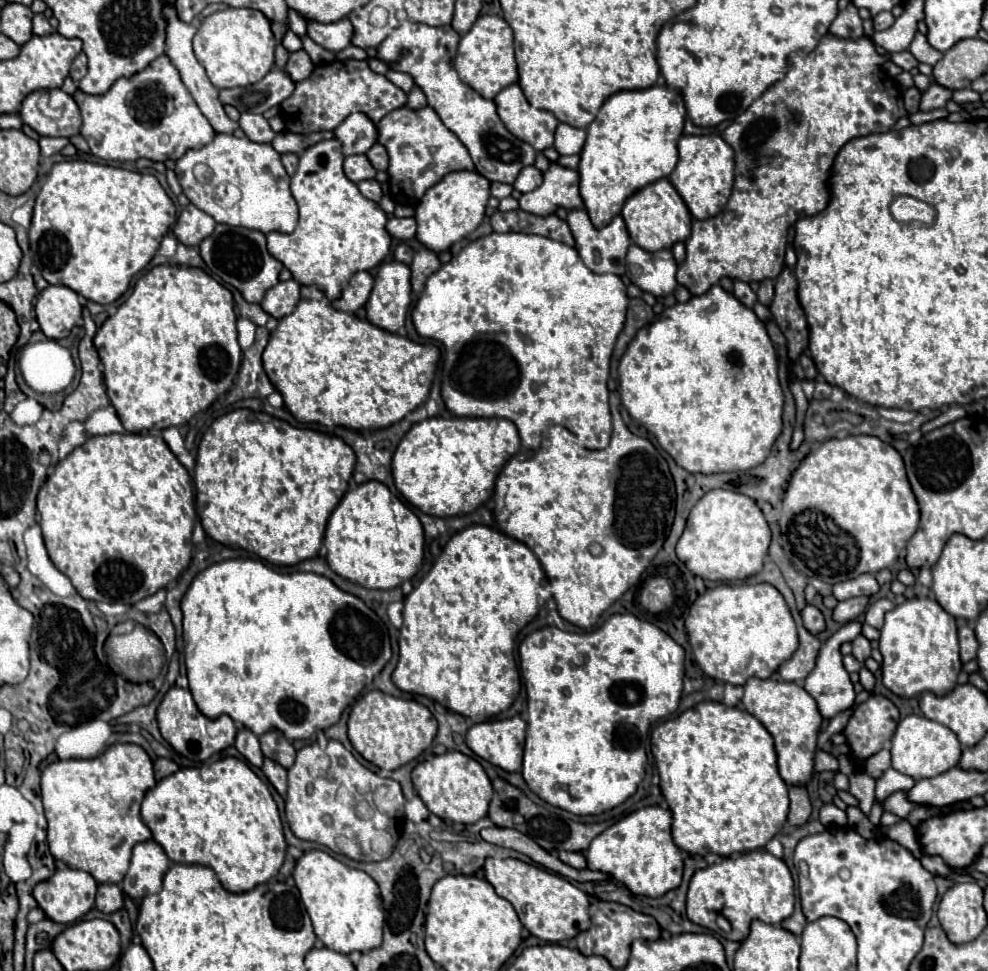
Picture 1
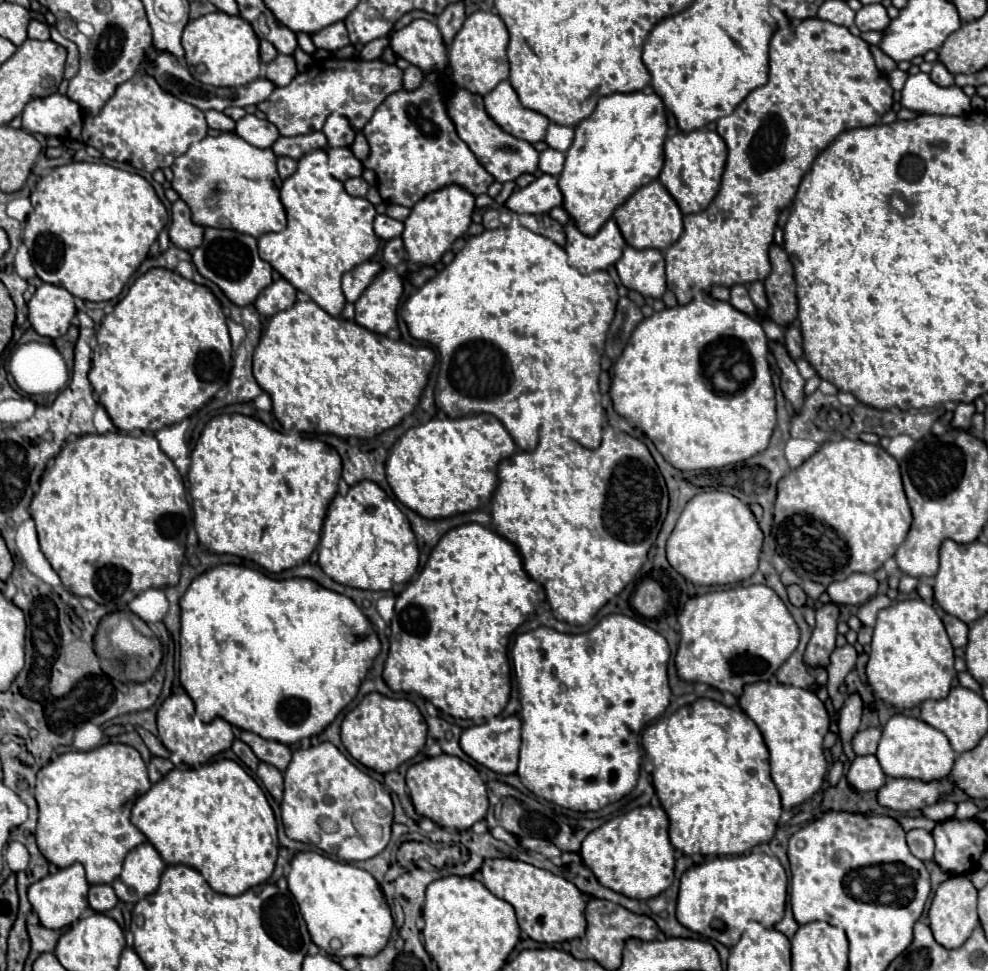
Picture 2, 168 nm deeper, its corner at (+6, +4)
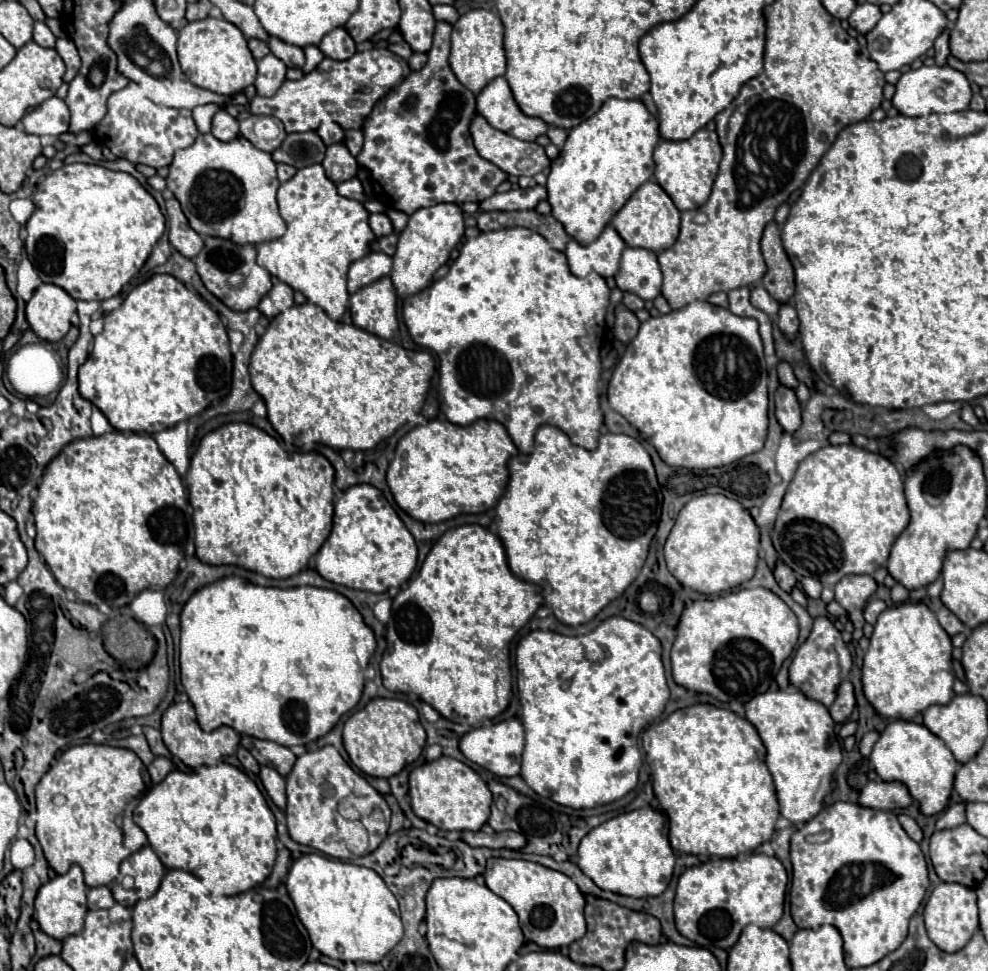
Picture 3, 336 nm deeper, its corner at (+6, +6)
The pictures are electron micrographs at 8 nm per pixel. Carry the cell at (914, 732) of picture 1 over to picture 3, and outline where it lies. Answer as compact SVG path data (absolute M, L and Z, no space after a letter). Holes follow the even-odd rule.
M891 720L873 746L869 760L885 782L901 782L907 786L911 798L919 804L921 814L935 816L947 806L953 792L957 762L941 738L931 734L925 726L907 720Z

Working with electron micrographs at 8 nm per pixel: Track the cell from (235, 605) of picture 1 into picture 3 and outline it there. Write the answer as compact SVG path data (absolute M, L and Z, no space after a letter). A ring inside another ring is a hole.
M227 576L223 580L213 582L211 586L205 586L197 590L187 604L181 610L181 646L179 646L179 660L181 660L181 684L197 712L197 722L205 732L213 732L219 726L229 726L237 734L273 740L281 746L307 746L309 742L319 740L321 736L329 734L329 730L339 722L339 718L357 706L361 692L363 692L363 670L369 664L369 656L375 652L375 636L371 628L363 622L357 608L339 592L313 588L313 586L301 586L301 588L263 588L247 584L245 580L237 576Z

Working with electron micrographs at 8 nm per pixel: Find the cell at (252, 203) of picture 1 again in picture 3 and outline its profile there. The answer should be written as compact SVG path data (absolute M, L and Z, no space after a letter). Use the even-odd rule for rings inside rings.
M199 134L191 146L177 150L165 180L197 234L225 238L237 246L257 246L285 234L275 200L279 188L275 166L269 152L257 150L241 136L233 142L221 142L213 134Z

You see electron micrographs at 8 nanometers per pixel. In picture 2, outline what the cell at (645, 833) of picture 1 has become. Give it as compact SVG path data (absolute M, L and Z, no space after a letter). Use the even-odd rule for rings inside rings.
M641 806L623 816L617 816L593 830L583 840L583 864L597 876L597 880L601 880L601 884L623 896L635 900L653 898L667 890L673 882L675 850L669 842L667 826L669 820L663 808Z

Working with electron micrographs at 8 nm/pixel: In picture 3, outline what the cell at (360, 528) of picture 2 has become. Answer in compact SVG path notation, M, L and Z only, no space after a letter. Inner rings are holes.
M357 484L337 500L333 530L317 552L315 564L317 572L333 584L379 594L411 578L417 566L417 546L385 496L375 486Z

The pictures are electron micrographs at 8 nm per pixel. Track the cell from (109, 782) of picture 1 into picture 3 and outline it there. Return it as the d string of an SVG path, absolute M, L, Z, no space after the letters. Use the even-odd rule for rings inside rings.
M81 744L71 746L61 754L61 758L49 768L41 778L35 796L37 796L37 838L43 846L49 866L57 874L65 874L73 864L81 866L85 874L85 884L109 886L119 878L119 864L139 848L147 844L145 832L133 822L131 814L143 794L149 790L151 780L145 764L139 756L125 748L113 748L103 744Z

